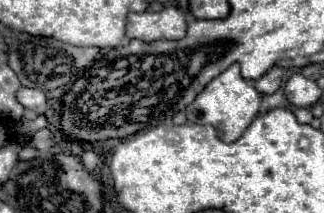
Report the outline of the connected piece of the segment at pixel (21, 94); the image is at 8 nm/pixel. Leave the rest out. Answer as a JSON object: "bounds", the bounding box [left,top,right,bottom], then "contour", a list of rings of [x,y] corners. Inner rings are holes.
{"bounds":[18,87,48,113],"contour":[[[22,87],[22,89],[18,91],[18,101],[20,101],[26,109],[32,109],[32,111],[36,111],[36,113],[46,113],[46,109],[48,109],[46,95],[44,95],[44,91],[40,91],[40,89]]]}

